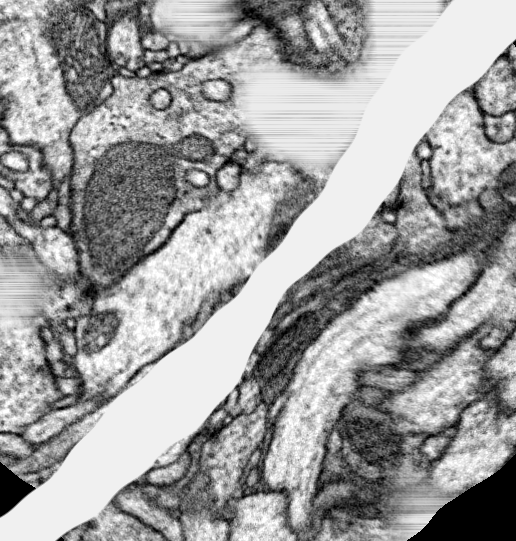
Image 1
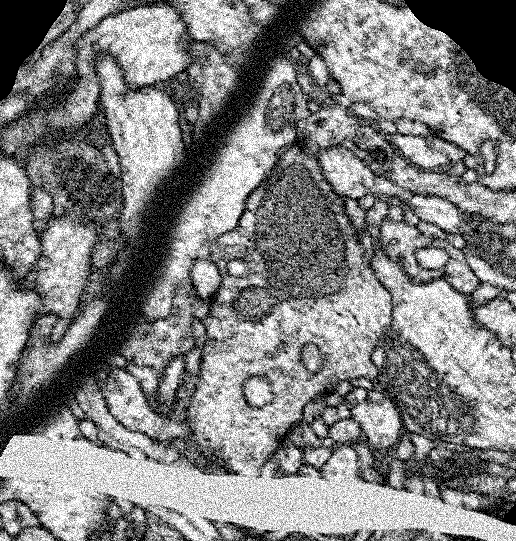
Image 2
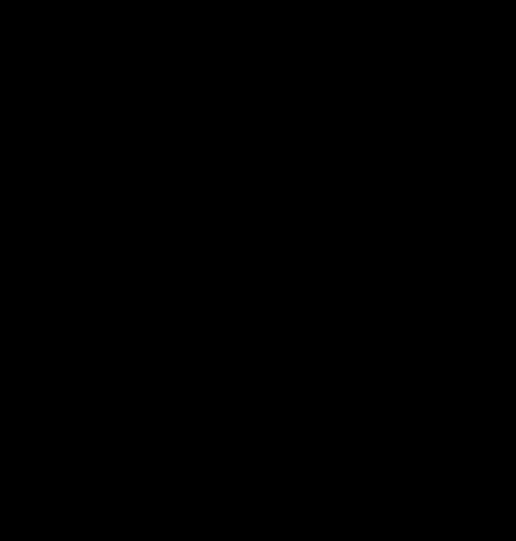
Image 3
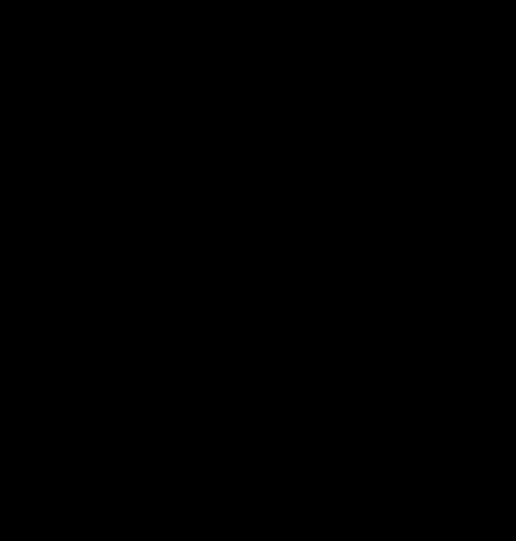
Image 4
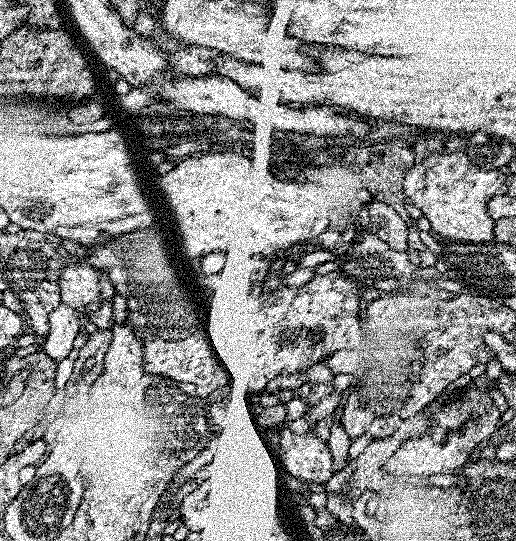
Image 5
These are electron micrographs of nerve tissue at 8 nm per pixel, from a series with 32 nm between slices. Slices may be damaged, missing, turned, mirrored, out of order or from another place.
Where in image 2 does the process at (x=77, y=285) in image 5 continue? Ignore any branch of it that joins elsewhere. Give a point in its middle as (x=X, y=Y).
(x=350, y=177)

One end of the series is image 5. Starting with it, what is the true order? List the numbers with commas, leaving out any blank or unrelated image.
5, 1, 2

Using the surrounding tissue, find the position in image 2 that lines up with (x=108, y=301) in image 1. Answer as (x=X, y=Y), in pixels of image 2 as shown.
(x=282, y=139)

